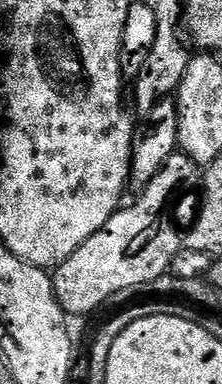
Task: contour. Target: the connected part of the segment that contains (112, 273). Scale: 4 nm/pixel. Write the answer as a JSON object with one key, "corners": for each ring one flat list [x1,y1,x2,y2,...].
{"corners":[[178,150,171,158,167,158,159,174,145,188,140,189,138,196,141,197,134,204,126,203,109,219,107,226,103,226,103,230,91,234,91,238,87,238,87,242,83,242,83,246,79,246,79,250,75,250,75,254,71,254,71,258,67,258,67,262,60,264,52,273,53,289,63,311,70,317,85,316,88,312,95,311,100,304,107,303,112,296,117,296,128,288,144,289,151,282,155,282,155,278,166,275,173,267,175,254,183,246,183,236,180,231,153,232,153,227,164,218,165,207,168,206,176,188,181,188,184,184,200,185,202,180,202,165,194,162,184,152]]}

